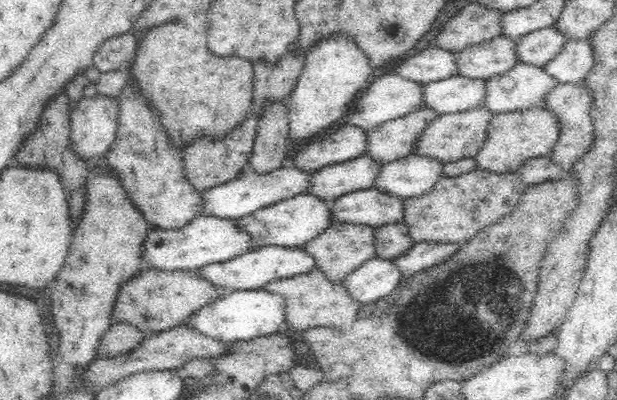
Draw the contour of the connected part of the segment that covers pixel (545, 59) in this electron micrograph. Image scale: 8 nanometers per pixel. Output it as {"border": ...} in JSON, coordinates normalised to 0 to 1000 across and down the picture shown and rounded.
{"border":[[[900,65],[862,78],[841,98],[840,155],[856,155],[880,168],[912,123],[919,100],[922,93]]]}

